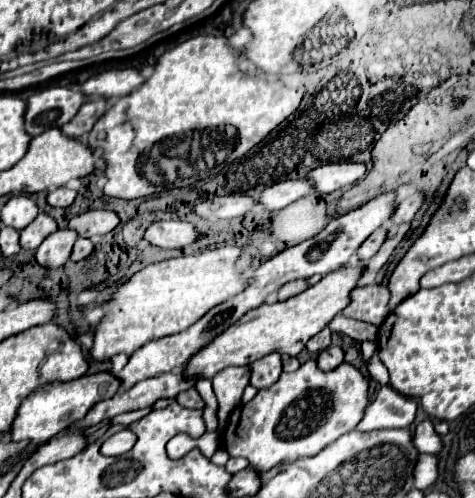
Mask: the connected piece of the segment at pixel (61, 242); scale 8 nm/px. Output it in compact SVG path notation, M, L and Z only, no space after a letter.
M62 228L62 230L56 230L54 234L50 234L36 250L38 264L48 266L48 268L64 266L66 260L70 258L76 238L78 238L76 230L70 230L70 228Z

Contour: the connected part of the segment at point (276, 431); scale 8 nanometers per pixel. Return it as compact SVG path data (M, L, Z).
M310 358L296 372L284 372L276 386L260 390L248 404L238 406L228 418L222 446L230 452L230 456L248 458L250 466L254 466L256 470L270 470L282 460L294 462L300 456L314 456L342 434L352 432L362 420L366 406L368 406L368 378L356 366L340 364L336 370L324 372L318 368L316 358Z

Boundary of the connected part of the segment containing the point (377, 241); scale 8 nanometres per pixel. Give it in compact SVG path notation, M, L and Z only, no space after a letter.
M378 228L362 246L360 246L360 250L358 250L358 258L364 258L364 260L370 260L378 250L380 250L380 246L382 246L382 242L386 240L386 234L388 234L388 230L386 228Z

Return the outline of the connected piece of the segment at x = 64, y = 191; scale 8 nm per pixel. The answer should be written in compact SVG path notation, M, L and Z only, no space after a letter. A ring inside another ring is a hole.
M60 186L60 188L48 192L48 204L50 206L66 208L66 206L70 206L74 202L74 198L76 198L76 190L66 188L66 186Z

